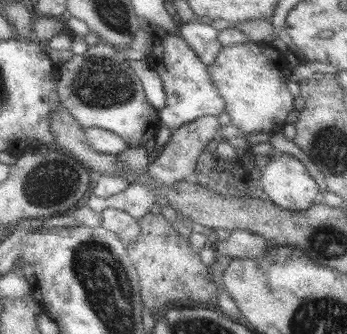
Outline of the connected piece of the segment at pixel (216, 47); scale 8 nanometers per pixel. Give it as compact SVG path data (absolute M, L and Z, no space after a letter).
M200 21L186 22L180 27L181 36L208 66L212 65L223 50L220 31Z

